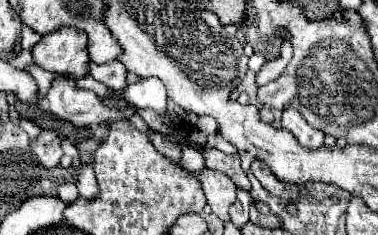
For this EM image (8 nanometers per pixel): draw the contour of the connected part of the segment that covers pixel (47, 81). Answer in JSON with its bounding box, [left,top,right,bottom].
[25,65,57,97]

